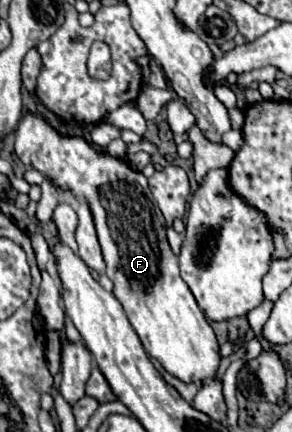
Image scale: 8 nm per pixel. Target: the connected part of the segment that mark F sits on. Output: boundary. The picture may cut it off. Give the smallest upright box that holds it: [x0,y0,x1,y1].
[16,111,220,383]

